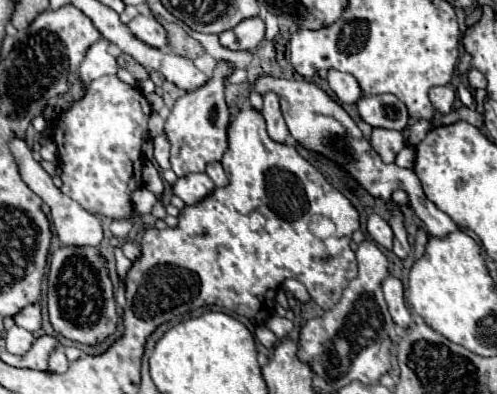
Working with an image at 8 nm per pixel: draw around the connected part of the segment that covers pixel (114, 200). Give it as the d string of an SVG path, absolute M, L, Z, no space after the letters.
M102 76L84 88L88 94L58 118L53 130L53 141L58 146L58 156L62 162L62 192L66 196L74 196L74 200L92 214L130 218L130 196L138 186L142 186L142 142L148 138L150 104L138 88L124 84L118 76Z

